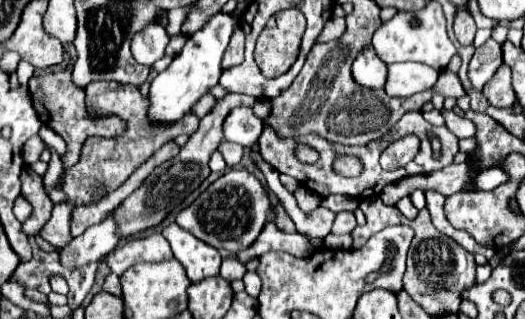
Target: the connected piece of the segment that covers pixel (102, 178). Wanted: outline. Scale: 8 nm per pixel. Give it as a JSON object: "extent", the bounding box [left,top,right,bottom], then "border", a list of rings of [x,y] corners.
{"extent":[39,82,199,248],"border":[[[91,82],[91,84],[87,84],[85,94],[87,94],[85,96],[87,114],[91,118],[107,118],[113,114],[113,116],[125,120],[127,128],[121,136],[113,136],[113,138],[89,136],[81,150],[79,162],[65,172],[63,192],[67,194],[67,200],[53,206],[51,220],[39,232],[55,248],[63,248],[71,240],[71,236],[67,234],[67,228],[69,228],[69,218],[71,218],[71,212],[75,206],[99,202],[99,198],[117,190],[131,176],[131,172],[137,166],[141,166],[153,152],[159,150],[159,146],[163,146],[165,142],[169,142],[180,134],[191,136],[199,126],[199,118],[195,114],[185,116],[185,120],[179,120],[177,124],[165,124],[165,126],[151,124],[147,118],[149,100],[141,96],[141,92],[133,86],[119,86],[113,82]]]}

